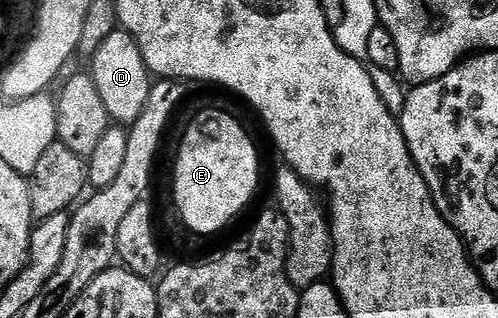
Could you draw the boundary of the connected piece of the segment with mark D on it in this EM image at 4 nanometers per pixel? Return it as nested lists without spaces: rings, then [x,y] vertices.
[[[116,29],[105,37],[101,49],[90,56],[89,74],[97,85],[97,93],[101,93],[101,101],[105,101],[105,109],[112,121],[119,125],[130,125],[141,117],[141,109],[145,109],[145,101],[149,101],[149,93],[153,76],[145,65],[145,57],[141,57],[141,49],[134,37],[122,29]]]

